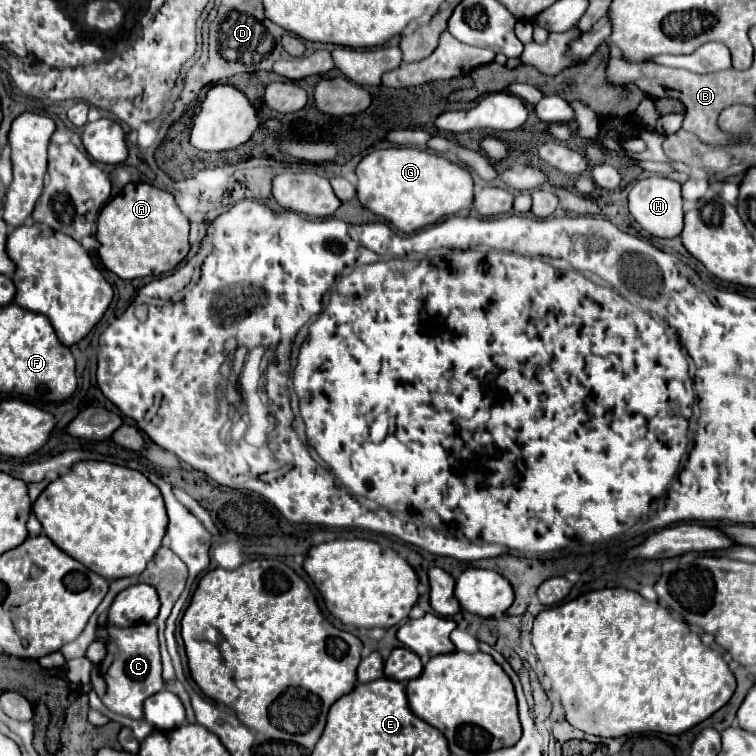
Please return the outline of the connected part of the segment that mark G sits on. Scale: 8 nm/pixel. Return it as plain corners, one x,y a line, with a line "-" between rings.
413,147
375,149
361,159
355,173
359,203
395,225
401,233
419,231
473,203
473,181
469,171
431,151

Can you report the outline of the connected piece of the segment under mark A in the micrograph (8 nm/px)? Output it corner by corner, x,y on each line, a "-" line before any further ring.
129,183
117,197
113,197
103,211
99,213
97,223
97,239
101,243
99,257
103,265
113,271
121,279
135,279
135,277
149,277
149,275
163,275
173,271
189,253
189,219
179,211
175,199
169,191
157,189
147,183

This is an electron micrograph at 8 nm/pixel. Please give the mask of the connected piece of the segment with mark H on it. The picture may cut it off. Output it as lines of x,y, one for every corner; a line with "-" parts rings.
651,175
639,179
633,189
629,191
629,211
635,221
653,237
671,239
681,233
683,227
683,199
681,199
681,185
669,177

